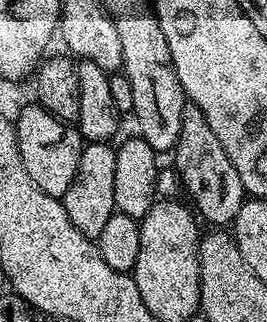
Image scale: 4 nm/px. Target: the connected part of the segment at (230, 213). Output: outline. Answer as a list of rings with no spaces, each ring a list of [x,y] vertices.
[[[194,105],[184,106],[181,133],[173,148],[174,155],[173,168],[179,175],[182,190],[188,195],[186,198],[193,204],[194,210],[200,216],[203,214],[211,225],[234,224],[245,198],[243,182],[241,177],[237,177],[237,169],[233,169],[233,161],[229,161],[225,149],[221,149],[213,129],[209,129],[205,113],[201,113],[201,109]]]

